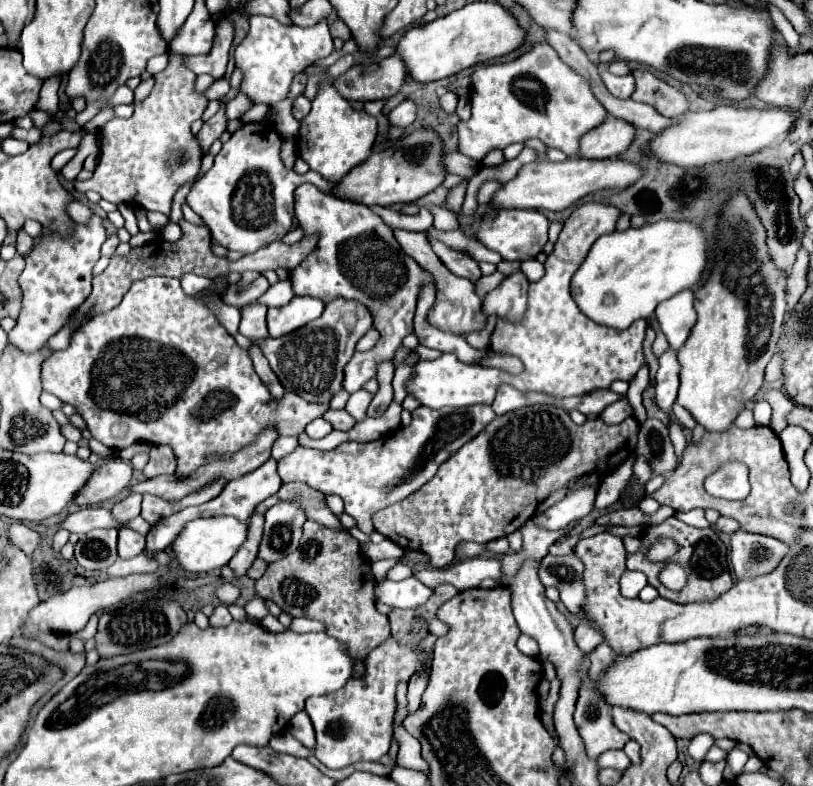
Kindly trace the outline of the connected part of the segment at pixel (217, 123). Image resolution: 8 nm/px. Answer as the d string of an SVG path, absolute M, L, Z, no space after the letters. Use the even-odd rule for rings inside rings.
M220 102L220 110L218 110L208 122L204 122L202 130L196 134L196 138L198 138L200 144L202 144L204 154L208 152L210 144L212 144L216 138L220 138L220 134L226 130L226 124L228 124L228 120L226 120L226 114L224 114L224 102Z

